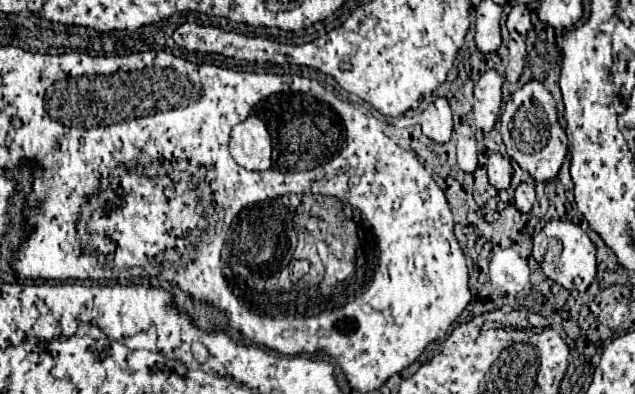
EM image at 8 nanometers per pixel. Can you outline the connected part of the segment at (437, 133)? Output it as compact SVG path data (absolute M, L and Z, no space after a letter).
M436 98L424 112L422 112L422 132L438 142L446 144L452 136L452 110L446 98Z

